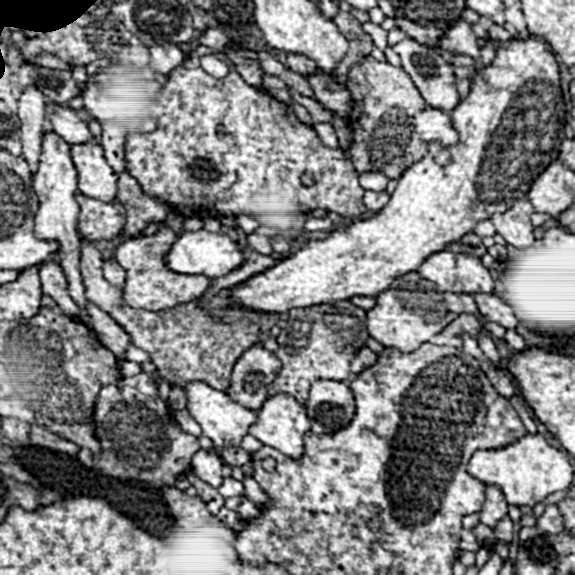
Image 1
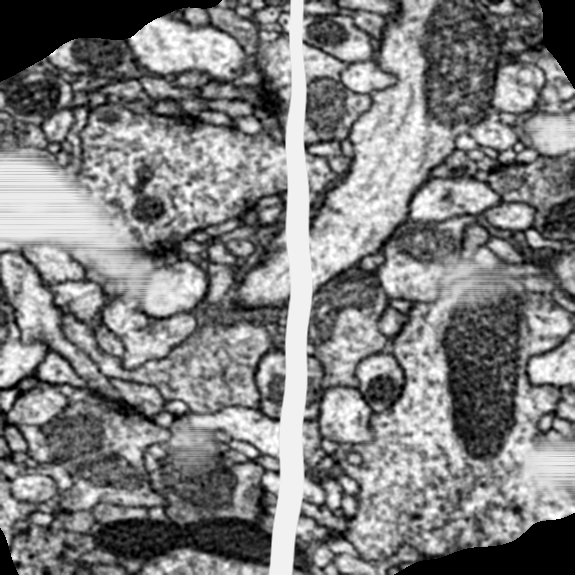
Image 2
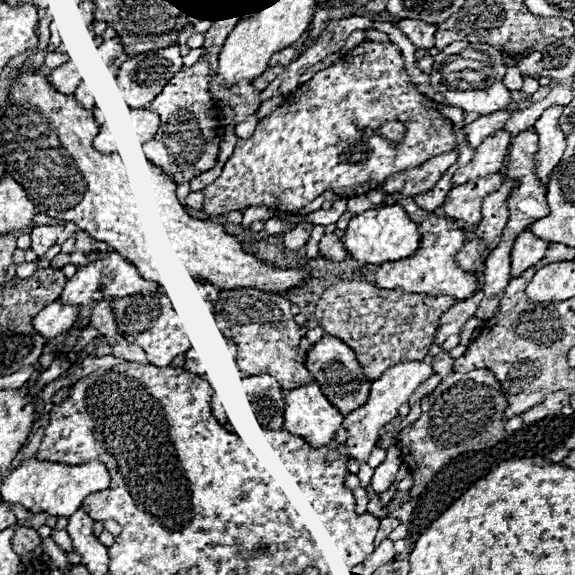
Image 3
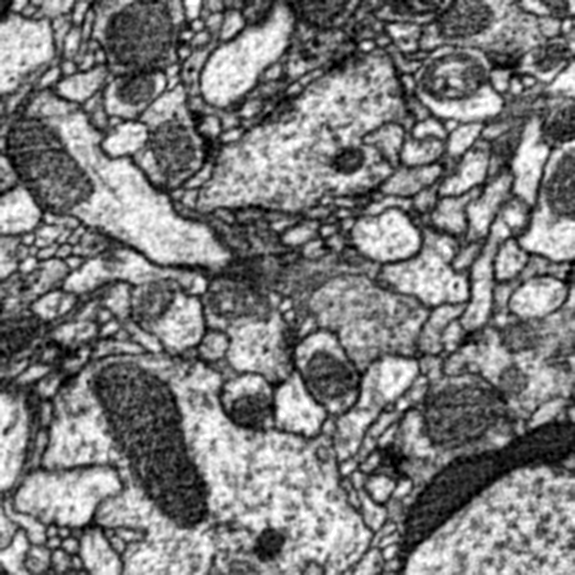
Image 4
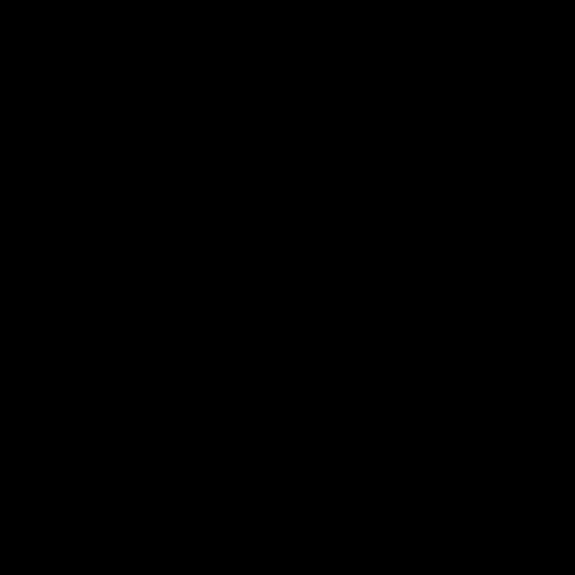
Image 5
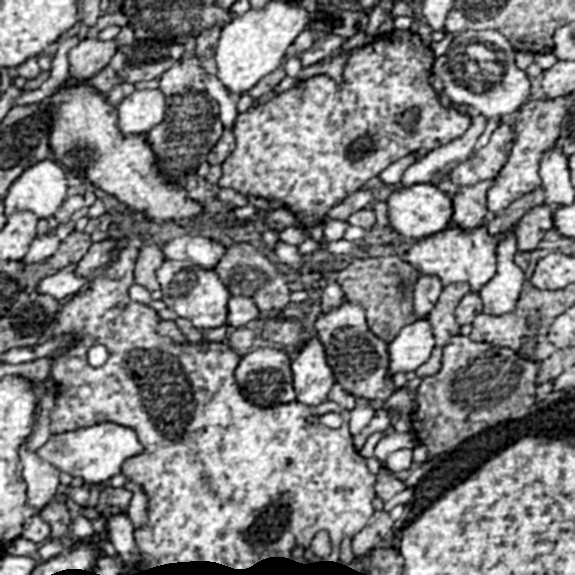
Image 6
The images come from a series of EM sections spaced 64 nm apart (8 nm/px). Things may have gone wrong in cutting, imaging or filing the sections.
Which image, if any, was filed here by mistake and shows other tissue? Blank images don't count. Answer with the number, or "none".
none

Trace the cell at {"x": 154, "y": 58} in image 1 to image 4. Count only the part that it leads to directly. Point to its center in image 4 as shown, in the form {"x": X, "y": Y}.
{"x": 405, "y": 35}

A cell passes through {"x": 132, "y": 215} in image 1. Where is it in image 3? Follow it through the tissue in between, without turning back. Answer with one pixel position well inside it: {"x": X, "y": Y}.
{"x": 412, "y": 183}

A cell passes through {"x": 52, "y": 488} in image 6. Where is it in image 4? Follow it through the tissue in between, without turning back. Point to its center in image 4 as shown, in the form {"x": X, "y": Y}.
{"x": 13, "y": 559}

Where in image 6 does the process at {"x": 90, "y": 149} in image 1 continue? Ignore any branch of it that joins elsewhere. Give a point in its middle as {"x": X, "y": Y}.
{"x": 487, "y": 163}

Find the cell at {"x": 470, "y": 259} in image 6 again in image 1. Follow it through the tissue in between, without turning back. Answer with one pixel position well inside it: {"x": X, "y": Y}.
{"x": 150, "y": 286}

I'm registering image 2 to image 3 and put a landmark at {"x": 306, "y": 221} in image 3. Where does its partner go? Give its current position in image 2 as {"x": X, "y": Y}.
{"x": 225, "y": 239}

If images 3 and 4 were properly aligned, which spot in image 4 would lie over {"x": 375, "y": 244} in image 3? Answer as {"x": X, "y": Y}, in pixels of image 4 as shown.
{"x": 375, "y": 246}

